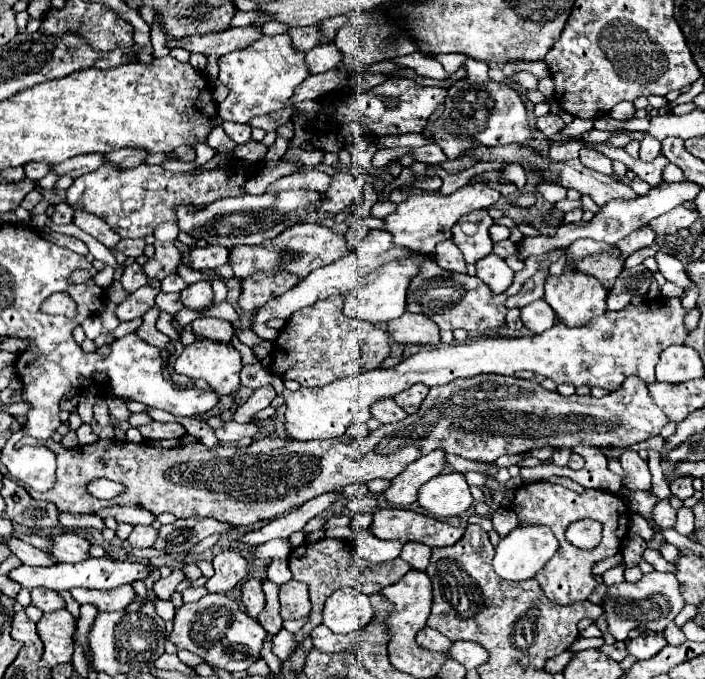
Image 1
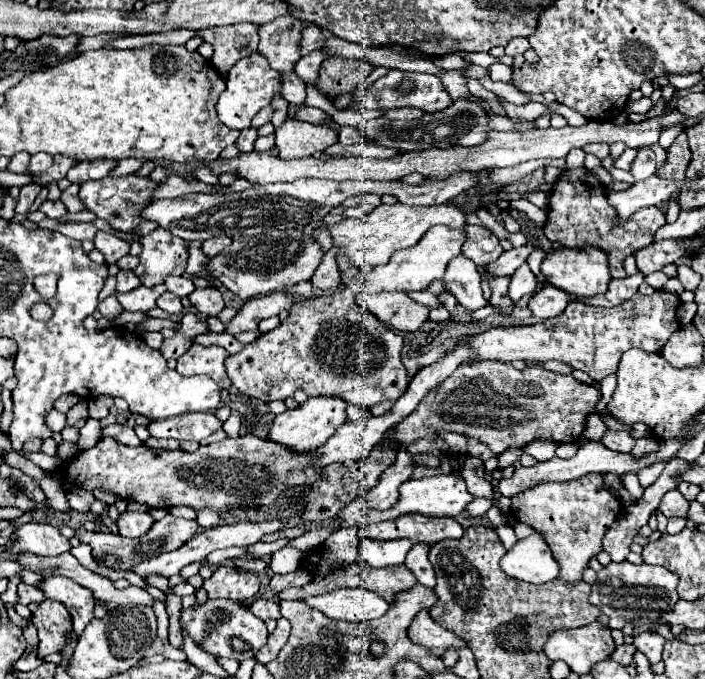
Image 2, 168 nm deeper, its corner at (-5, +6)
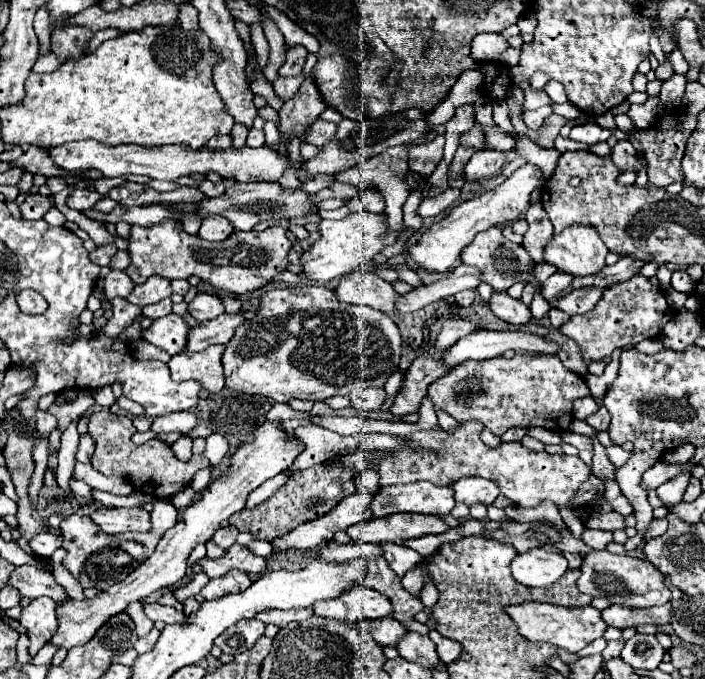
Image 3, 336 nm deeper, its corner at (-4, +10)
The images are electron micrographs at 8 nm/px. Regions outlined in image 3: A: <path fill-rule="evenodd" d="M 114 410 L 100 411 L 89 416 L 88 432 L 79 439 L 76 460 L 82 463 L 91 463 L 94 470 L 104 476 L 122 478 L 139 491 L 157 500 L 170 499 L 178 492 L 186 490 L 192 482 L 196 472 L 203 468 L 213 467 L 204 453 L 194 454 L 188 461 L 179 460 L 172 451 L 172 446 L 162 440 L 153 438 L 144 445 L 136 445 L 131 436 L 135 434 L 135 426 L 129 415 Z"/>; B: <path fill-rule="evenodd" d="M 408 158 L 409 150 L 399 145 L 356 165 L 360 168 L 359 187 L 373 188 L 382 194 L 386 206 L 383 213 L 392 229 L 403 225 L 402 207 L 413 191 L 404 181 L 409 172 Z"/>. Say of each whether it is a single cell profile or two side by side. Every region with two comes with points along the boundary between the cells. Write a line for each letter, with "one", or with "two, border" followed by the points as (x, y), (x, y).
A: two, border (88, 431), (94, 442), (94, 451), (90, 458), (91, 462)
B: one

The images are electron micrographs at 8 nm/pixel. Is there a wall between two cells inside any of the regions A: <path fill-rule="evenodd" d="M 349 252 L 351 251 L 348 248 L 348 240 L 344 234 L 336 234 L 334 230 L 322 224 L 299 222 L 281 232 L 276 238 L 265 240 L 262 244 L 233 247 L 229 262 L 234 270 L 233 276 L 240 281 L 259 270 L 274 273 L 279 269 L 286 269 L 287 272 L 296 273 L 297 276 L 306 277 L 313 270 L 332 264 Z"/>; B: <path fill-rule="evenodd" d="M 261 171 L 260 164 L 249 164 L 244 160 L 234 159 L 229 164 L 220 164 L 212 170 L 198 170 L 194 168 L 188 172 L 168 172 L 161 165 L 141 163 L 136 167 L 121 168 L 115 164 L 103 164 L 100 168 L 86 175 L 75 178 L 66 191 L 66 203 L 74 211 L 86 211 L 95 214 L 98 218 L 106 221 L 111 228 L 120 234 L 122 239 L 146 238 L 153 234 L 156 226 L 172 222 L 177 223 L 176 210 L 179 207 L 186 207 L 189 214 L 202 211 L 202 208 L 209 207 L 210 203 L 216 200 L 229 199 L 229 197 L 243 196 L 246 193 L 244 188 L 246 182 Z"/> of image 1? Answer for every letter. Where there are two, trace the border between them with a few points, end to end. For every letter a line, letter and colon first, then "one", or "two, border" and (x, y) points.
A: one
B: one

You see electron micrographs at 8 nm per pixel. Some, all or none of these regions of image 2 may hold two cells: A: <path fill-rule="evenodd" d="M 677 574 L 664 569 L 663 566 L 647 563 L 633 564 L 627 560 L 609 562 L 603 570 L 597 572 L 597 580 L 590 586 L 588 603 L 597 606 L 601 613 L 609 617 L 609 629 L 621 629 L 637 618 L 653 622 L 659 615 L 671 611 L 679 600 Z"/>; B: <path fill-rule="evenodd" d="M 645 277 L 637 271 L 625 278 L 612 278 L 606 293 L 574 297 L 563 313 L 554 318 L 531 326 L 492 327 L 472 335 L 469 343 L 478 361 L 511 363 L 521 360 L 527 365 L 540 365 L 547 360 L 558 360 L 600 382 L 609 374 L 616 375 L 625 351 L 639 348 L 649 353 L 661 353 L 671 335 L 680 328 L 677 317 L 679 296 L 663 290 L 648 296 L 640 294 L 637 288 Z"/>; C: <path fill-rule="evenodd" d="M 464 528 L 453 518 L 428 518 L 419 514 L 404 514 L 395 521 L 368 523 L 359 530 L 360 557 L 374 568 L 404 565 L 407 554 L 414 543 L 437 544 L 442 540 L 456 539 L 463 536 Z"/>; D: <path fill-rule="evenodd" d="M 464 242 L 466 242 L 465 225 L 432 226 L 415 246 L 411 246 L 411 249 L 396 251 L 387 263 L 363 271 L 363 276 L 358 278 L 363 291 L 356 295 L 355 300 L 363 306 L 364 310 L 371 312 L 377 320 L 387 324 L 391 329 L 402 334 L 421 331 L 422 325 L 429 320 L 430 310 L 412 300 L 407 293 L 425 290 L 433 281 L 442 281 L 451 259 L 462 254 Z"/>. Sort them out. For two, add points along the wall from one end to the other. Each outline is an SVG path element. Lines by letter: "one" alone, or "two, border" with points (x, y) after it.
A: one
B: two, border (637, 292), (621, 303), (609, 307), (593, 306), (573, 299)
C: two, border (360, 539), (362, 537), (376, 540), (408, 538), (414, 542)
D: two, border (363, 291), (372, 294), (383, 291), (403, 291), (406, 293)

